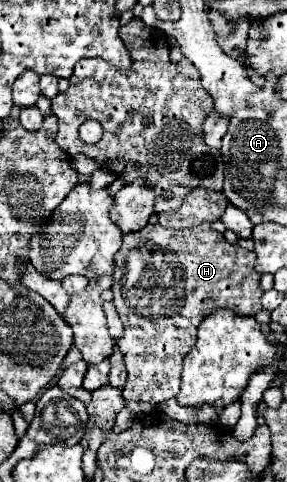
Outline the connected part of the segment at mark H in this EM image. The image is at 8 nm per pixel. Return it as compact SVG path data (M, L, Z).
M147 224L131 236L123 236L123 246L115 256L113 272L113 304L121 316L125 334L117 340L127 366L127 382L123 386L125 404L149 402L159 404L179 394L183 358L197 340L199 324L215 310L227 308L239 314L257 314L261 310L263 290L259 286L261 274L255 270L255 252L241 248L239 244L225 242L223 234L213 228L187 228L167 230L161 224Z

